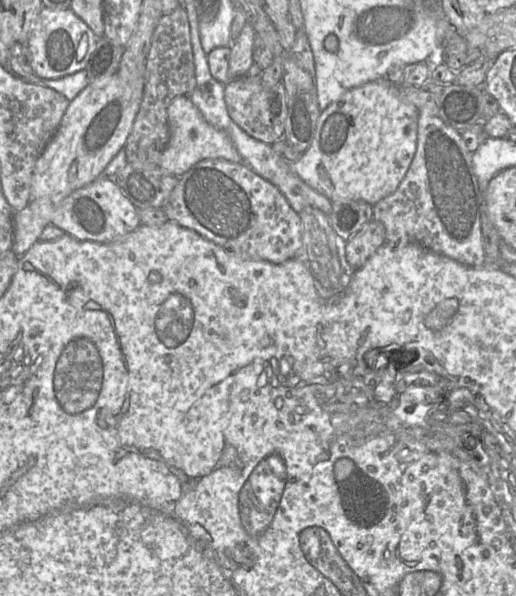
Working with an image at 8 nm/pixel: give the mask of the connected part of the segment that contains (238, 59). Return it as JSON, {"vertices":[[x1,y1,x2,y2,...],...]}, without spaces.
{"vertices":[[247,21,237,40,230,45,229,79,246,75,253,64,253,43,256,32]]}

